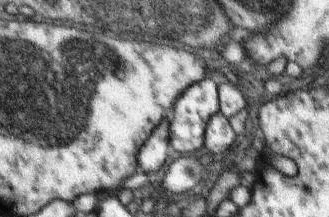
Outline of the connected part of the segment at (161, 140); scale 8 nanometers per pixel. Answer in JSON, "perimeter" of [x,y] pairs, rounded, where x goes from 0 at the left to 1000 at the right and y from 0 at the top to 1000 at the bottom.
{"perimeter":[[[502,544],[468,594],[456,641],[419,705],[419,774],[432,797],[465,806],[483,788],[514,719],[514,544]]]}

